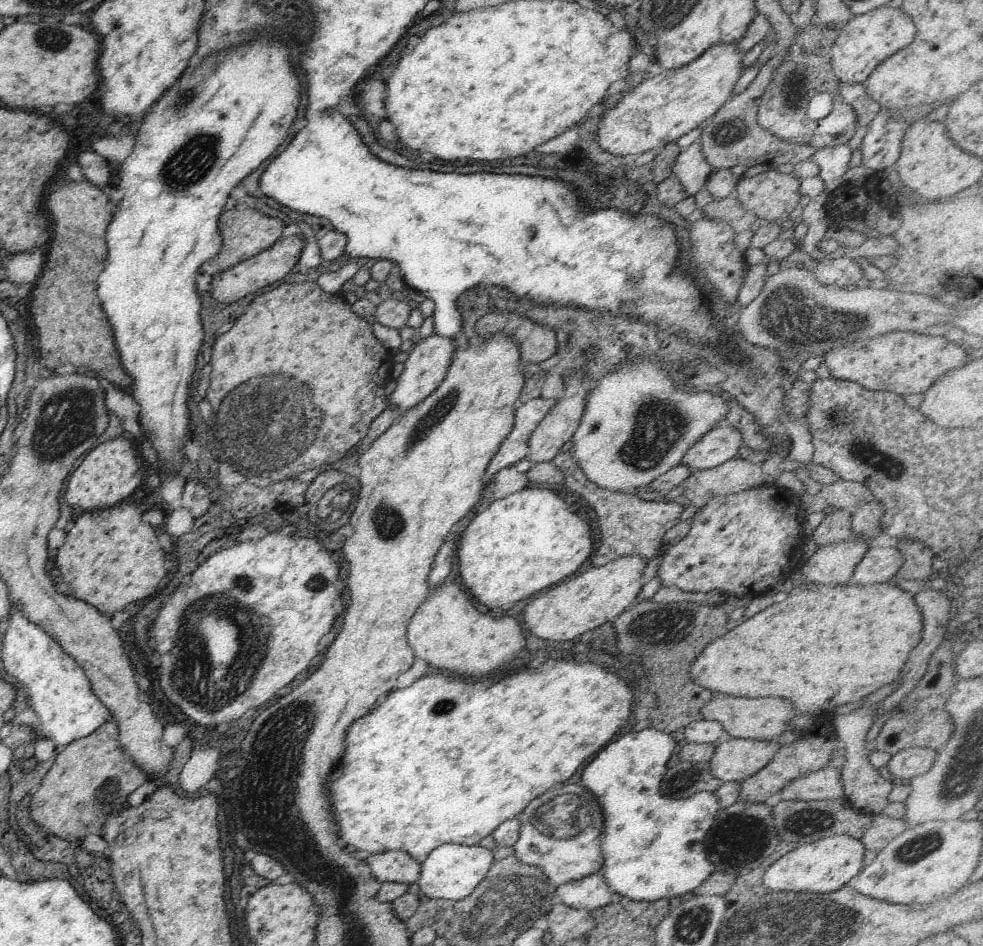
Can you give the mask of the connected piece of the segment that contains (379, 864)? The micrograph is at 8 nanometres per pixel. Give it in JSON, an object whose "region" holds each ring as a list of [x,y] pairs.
{"region":[[[404,850],[370,856],[368,866],[378,882],[402,882],[402,884],[414,884],[420,878],[422,868],[422,864]]]}

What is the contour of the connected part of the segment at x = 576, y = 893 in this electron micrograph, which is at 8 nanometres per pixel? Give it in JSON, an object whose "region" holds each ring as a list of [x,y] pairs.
{"region":[[[601,872],[567,882],[559,887],[558,893],[564,905],[590,912],[608,906],[614,895]]]}

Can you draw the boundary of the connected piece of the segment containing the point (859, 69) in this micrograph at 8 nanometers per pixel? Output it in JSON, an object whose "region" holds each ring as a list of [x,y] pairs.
{"region":[[[886,4],[875,8],[873,11],[853,17],[840,32],[838,40],[830,48],[830,66],[838,80],[856,84],[866,84],[867,78],[878,68],[884,60],[896,54],[898,50],[910,46],[916,38],[916,24],[908,14],[902,12],[902,8],[891,7]]]}

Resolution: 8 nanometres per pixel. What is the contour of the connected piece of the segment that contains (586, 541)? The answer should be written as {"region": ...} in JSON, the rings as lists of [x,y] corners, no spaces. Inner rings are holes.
{"region":[[[528,487],[522,492],[493,501],[486,510],[478,512],[472,518],[468,528],[460,534],[456,546],[456,556],[460,564],[458,579],[462,580],[462,586],[476,598],[478,604],[494,610],[508,608],[520,600],[534,597],[578,572],[595,550],[592,531],[590,520],[580,518],[578,512],[572,509],[572,504],[560,498],[552,489]]]}

